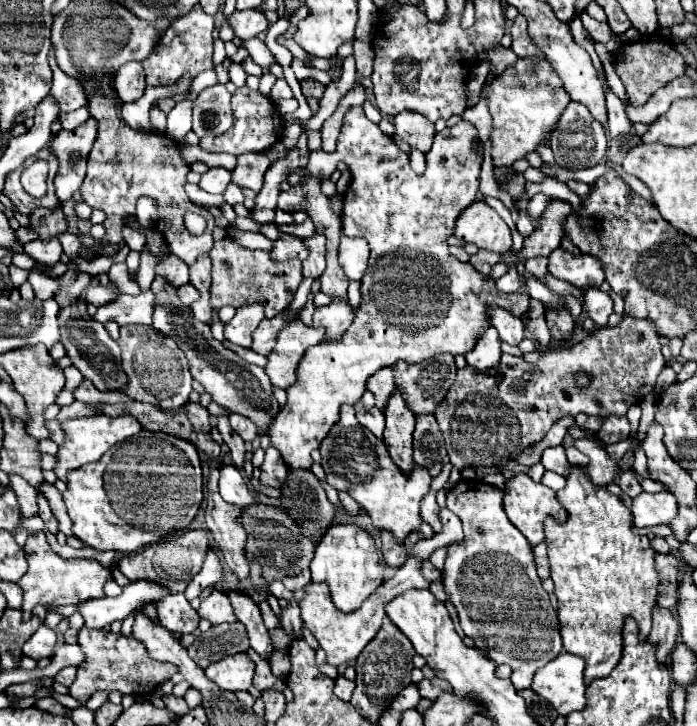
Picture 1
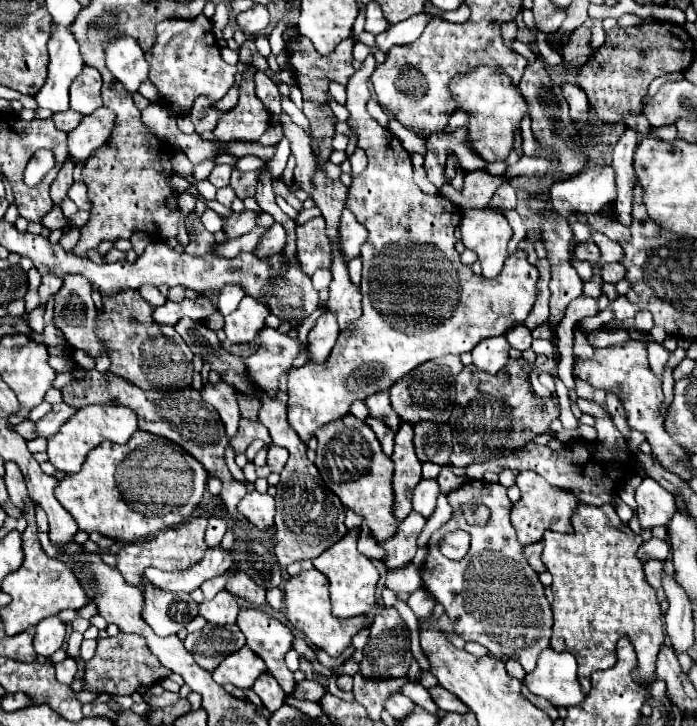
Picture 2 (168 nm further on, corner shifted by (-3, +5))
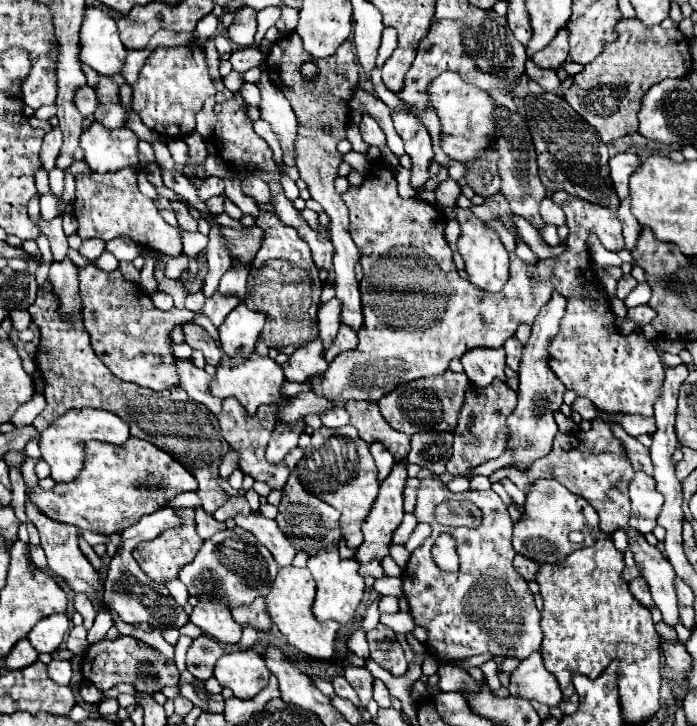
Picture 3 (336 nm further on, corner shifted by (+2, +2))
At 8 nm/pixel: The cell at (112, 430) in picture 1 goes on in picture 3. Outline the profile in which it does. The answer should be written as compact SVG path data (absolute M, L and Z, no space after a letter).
M80 408L80 410L66 412L64 416L60 416L60 420L54 420L42 432L42 436L40 436L40 450L42 450L42 458L52 468L50 476L56 482L70 482L84 468L84 446L86 446L88 440L102 440L102 442L110 442L110 444L124 444L128 438L130 438L128 424L120 416L116 416L116 414L108 412L108 410Z

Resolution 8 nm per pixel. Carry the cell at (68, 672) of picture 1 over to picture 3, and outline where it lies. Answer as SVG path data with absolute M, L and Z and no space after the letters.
M52 660L48 664L48 676L56 682L56 684L70 684L72 672L70 672L70 662L68 660Z

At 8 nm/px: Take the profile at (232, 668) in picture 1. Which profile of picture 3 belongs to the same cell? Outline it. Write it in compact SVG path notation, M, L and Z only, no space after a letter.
M252 648L250 650L234 650L234 652L226 654L226 656L222 656L216 662L214 676L220 682L220 686L230 688L236 698L252 698L252 696L256 696L260 690L264 690L268 686L268 680L270 680L270 672L268 672L268 668L264 664L264 658Z

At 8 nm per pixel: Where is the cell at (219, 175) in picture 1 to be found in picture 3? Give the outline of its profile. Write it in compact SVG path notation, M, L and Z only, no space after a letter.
M208 176L204 180L204 184L198 188L198 192L200 192L200 198L202 200L208 200L210 196L216 196L216 194L222 194L224 192L224 182L218 176Z

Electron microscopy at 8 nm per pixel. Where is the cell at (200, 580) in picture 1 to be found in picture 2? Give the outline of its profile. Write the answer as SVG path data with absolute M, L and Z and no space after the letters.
M209 517L209 525L207 525L207 547L217 547L225 535L225 531L229 529L229 523L223 517Z

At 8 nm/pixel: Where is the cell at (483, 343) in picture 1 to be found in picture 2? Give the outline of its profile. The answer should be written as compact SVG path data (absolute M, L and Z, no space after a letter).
M503 335L483 339L471 351L473 365L485 373L497 373L505 367L507 359L509 359L509 349L511 347Z

